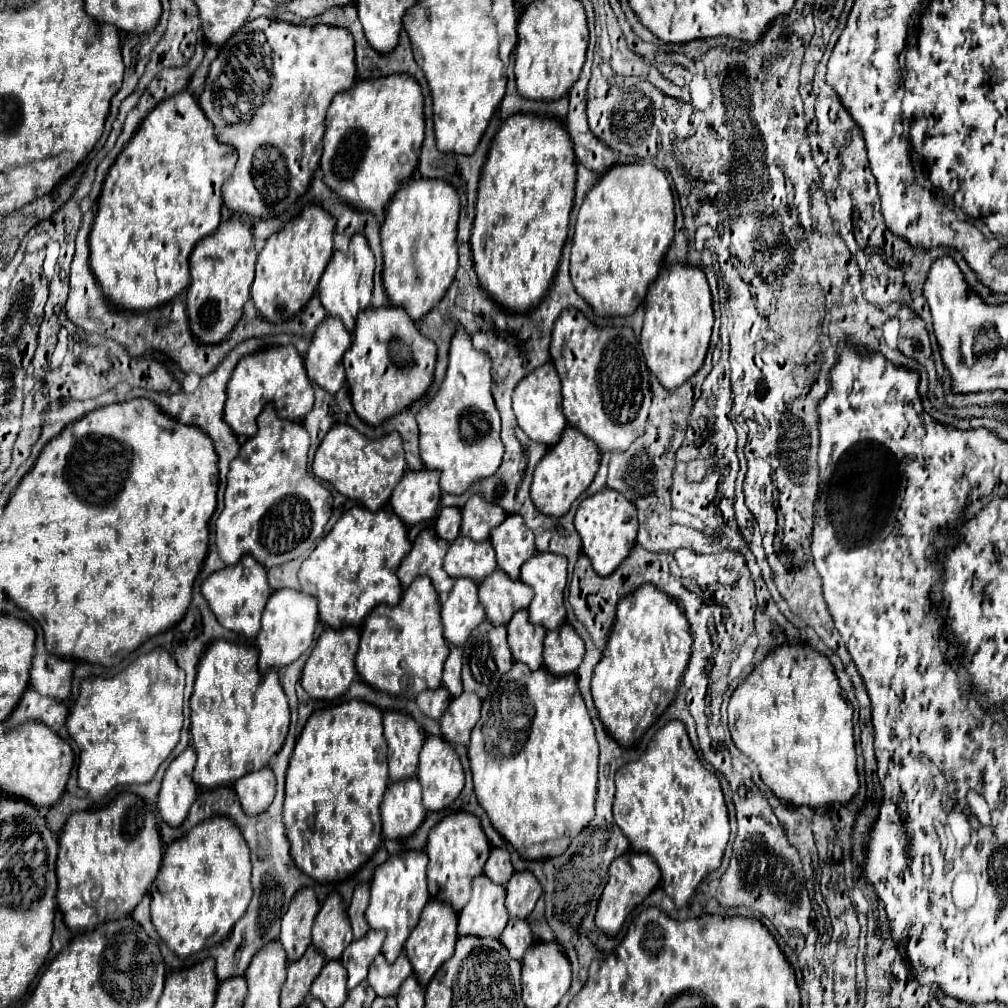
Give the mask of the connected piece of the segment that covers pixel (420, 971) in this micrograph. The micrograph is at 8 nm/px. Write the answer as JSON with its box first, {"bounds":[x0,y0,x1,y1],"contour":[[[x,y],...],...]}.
{"bounds":[405,899,459,987],"contour":[[[431,899],[427,903],[427,909],[423,909],[423,917],[419,917],[419,925],[411,931],[411,937],[407,939],[407,945],[405,945],[405,953],[413,965],[413,973],[417,975],[423,987],[429,985],[435,971],[453,955],[457,937],[459,937],[457,935],[457,913],[445,901]]]}

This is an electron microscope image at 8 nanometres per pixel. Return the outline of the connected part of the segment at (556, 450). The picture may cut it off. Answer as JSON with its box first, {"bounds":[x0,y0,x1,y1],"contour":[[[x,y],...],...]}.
{"bounds":[531,427,599,517],"contour":[[[565,427],[561,439],[557,445],[553,445],[543,461],[539,461],[539,465],[535,467],[533,473],[533,483],[531,483],[531,499],[535,503],[535,507],[551,517],[561,517],[569,511],[571,503],[591,485],[597,467],[599,467],[599,447],[595,445],[595,441],[591,441],[589,437],[585,437],[583,433],[579,433],[579,429],[575,427]]]}

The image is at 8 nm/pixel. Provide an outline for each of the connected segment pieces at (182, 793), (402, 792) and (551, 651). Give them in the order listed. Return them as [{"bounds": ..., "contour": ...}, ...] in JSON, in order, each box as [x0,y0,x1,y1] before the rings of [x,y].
[{"bounds":[159,745,197,827],"contour":[[[189,745],[177,759],[173,759],[165,771],[161,791],[159,791],[159,815],[161,819],[171,825],[179,827],[197,795],[197,785],[191,781],[191,773],[195,767],[195,751]]]},{"bounds":[383,777,425,839],"contour":[[[415,777],[407,781],[389,783],[383,803],[383,837],[387,839],[405,839],[417,831],[425,819],[425,809],[421,805],[421,789]]]},{"bounds":[543,623,585,675],"contour":[[[569,623],[561,625],[559,629],[547,631],[545,641],[543,641],[543,661],[545,661],[545,667],[551,673],[559,673],[559,675],[563,675],[563,673],[575,673],[575,669],[583,661],[583,655],[585,655],[585,643],[583,643],[583,639],[577,637],[575,629]]]}]

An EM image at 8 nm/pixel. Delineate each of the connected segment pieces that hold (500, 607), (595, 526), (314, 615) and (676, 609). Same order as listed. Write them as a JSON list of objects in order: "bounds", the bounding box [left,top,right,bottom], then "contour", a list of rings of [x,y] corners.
[{"bounds":[479,569,533,625],"contour":[[[501,569],[479,583],[479,601],[493,625],[509,623],[511,615],[519,609],[529,607],[531,599],[533,589],[519,579],[511,581],[511,577],[507,577],[507,573],[503,573]]]},{"bounds":[575,487,637,575],"contour":[[[605,487],[603,491],[581,501],[575,515],[575,529],[581,537],[583,553],[591,559],[593,569],[599,575],[611,575],[621,561],[629,555],[637,537],[637,509],[621,493]]]},{"bounds":[257,589,319,671],"contour":[[[277,589],[265,605],[261,631],[257,635],[259,671],[265,671],[269,667],[283,669],[291,665],[295,659],[299,659],[299,655],[305,653],[309,645],[313,643],[317,621],[319,621],[319,611],[317,611],[315,597],[295,591],[295,589]]]},{"bounds":[591,585,691,747],"contour":[[[639,585],[635,593],[619,601],[615,625],[591,681],[599,719],[619,745],[631,747],[673,703],[689,663],[691,643],[683,609],[655,585]]]}]

